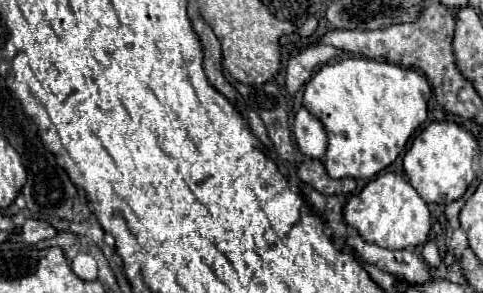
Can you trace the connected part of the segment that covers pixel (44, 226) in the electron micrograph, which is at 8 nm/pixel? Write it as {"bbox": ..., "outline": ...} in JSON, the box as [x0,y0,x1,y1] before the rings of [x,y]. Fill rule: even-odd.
{"bbox":[17,220,57,244],"outline":[[[25,220],[25,224],[17,232],[19,240],[25,244],[37,244],[39,240],[53,238],[55,234],[57,234],[57,230],[53,226],[49,226],[47,222],[41,222],[41,220]]]}

